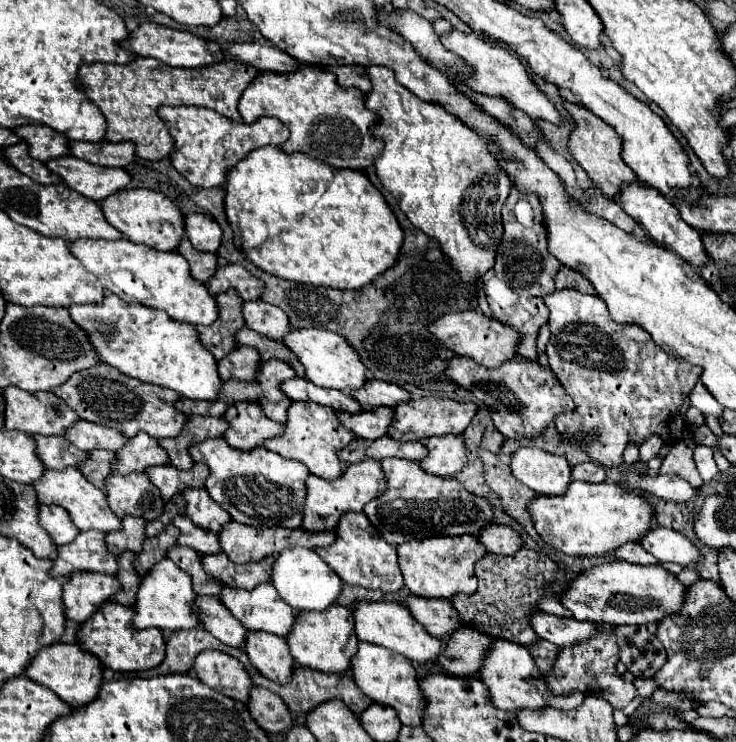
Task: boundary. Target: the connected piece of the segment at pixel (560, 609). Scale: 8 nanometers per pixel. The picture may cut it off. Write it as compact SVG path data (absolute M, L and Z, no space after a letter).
M544 598L542 602L538 602L538 608L544 612L554 612L556 616L568 616L570 618L570 614L564 610L564 606L556 598Z

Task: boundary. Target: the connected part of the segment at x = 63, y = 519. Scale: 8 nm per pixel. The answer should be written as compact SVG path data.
M42 504L40 512L38 512L38 520L40 520L42 528L50 534L54 544L68 544L80 532L70 522L70 516L66 514L66 510L62 510L60 506L46 506L46 504Z

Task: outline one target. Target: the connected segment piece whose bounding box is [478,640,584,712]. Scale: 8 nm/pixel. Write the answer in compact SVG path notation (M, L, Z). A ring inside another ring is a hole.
M492 640L488 652L484 654L484 662L478 670L480 682L486 684L486 688L488 688L490 702L494 702L494 706L500 710L516 712L522 708L542 708L542 706L556 706L562 710L572 710L582 704L582 700L584 700L582 692L574 692L566 698L550 698L550 694L546 694L544 688L536 688L532 684L532 678L538 678L538 674L540 674L540 670L536 666L536 662L532 660L530 652L524 646L518 646L518 644L506 642L506 640Z

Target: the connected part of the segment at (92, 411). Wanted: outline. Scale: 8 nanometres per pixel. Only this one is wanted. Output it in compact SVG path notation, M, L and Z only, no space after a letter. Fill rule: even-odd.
M98 364L72 374L68 382L52 392L62 398L78 414L78 418L118 430L126 438L132 438L138 432L146 432L152 438L174 438L186 422L186 416L174 408L174 402L178 400L174 390L128 378L108 364Z

